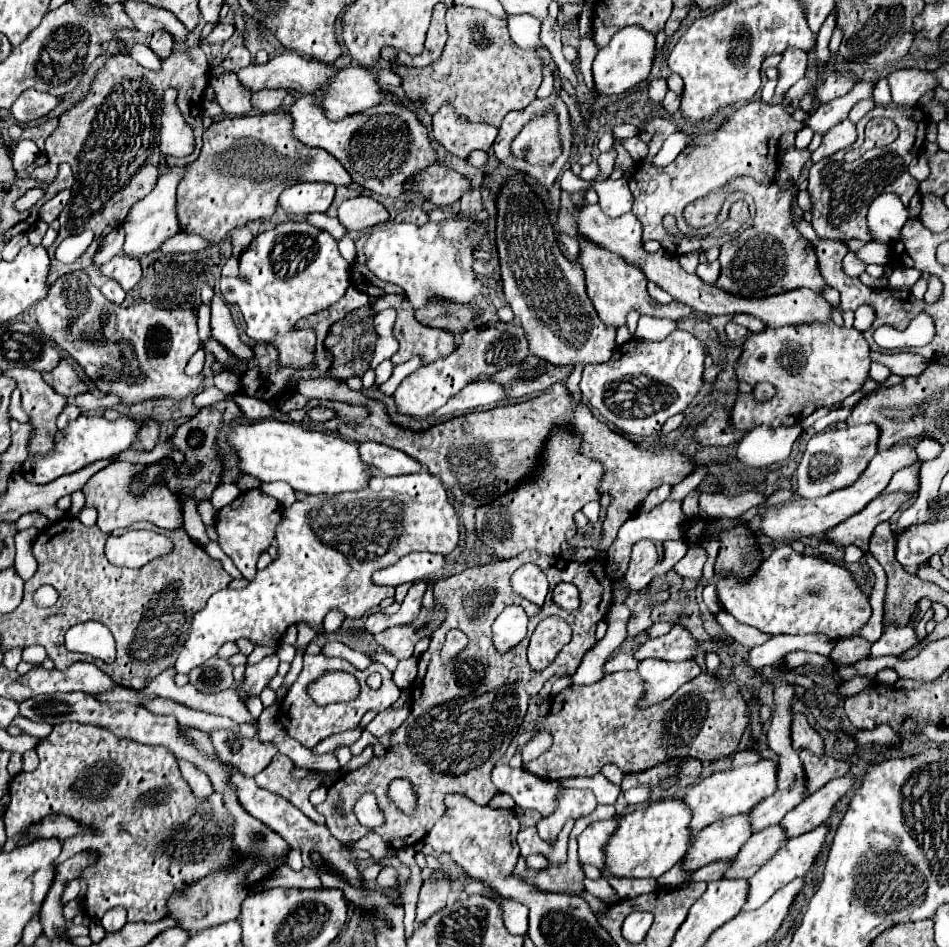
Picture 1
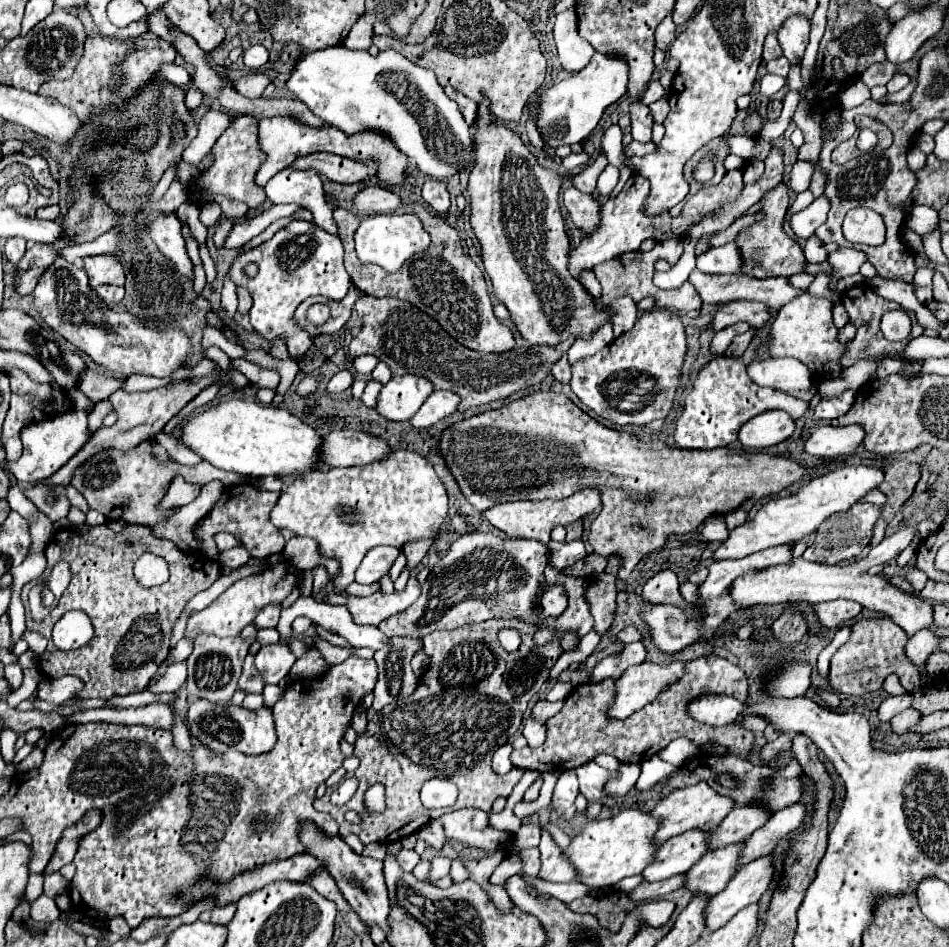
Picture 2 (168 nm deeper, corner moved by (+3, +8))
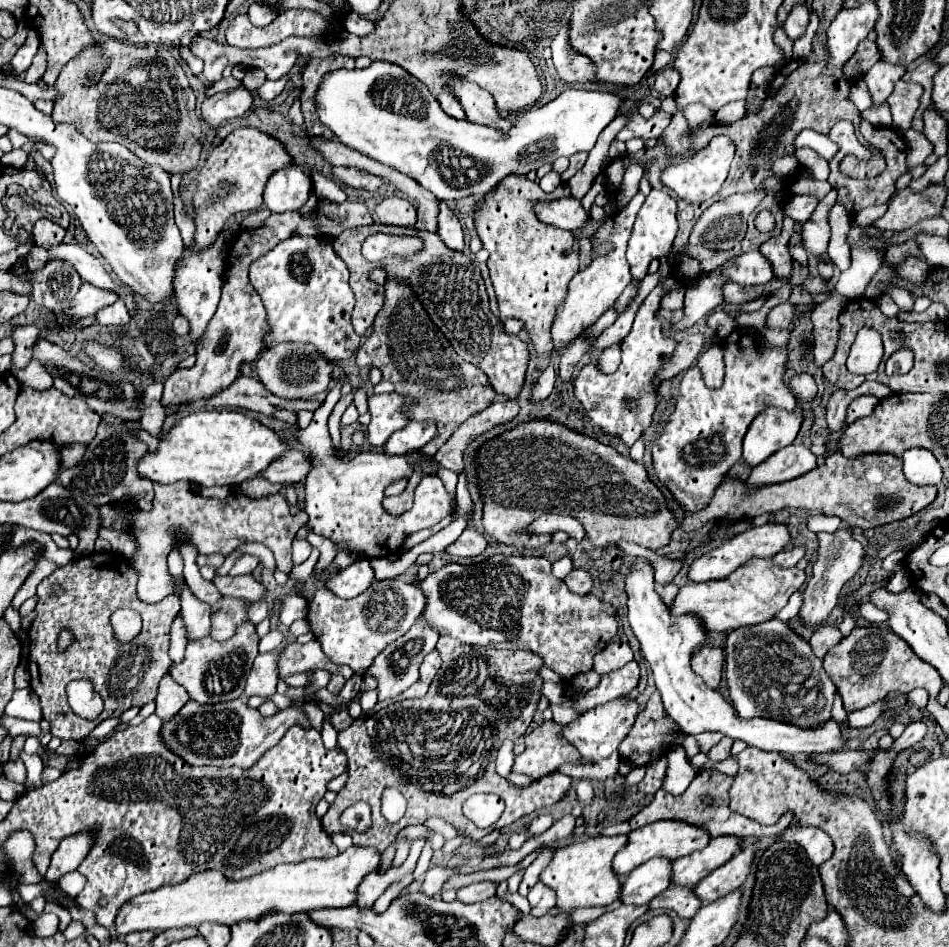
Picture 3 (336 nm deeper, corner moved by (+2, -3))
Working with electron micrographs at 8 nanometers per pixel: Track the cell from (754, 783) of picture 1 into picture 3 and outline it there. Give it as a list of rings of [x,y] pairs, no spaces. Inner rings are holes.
[[[665,821],[665,823],[651,823],[649,827],[639,827],[637,831],[631,831],[627,835],[627,845],[617,851],[613,859],[613,873],[617,877],[629,875],[635,867],[641,863],[653,859],[653,857],[665,857],[669,861],[675,861],[683,855],[691,855],[695,851],[701,851],[709,843],[709,833],[701,831],[699,827],[689,827],[689,823],[677,823],[677,821]]]

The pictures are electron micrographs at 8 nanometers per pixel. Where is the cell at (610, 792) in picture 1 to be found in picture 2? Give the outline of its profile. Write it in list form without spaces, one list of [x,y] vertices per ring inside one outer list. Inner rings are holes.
[[[620,764],[618,766],[618,776],[608,780],[604,790],[610,798],[620,798],[624,794],[628,794],[636,780],[638,780],[638,774],[640,774],[640,764]]]

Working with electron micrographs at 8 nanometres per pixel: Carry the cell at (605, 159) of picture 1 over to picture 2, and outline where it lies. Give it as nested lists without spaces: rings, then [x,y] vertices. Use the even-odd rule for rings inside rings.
[[[600,154],[590,166],[588,170],[582,170],[580,174],[576,174],[576,180],[572,180],[572,186],[576,186],[578,190],[586,192],[586,194],[592,194],[594,188],[596,188],[596,180],[600,176],[600,172],[608,166],[608,160],[604,154]]]

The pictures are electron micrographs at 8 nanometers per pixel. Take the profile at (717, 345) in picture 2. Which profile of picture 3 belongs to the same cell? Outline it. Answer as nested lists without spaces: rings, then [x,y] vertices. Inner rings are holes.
[[[717,343],[709,347],[705,353],[699,355],[697,367],[701,369],[703,381],[709,389],[719,389],[723,385],[725,377],[725,365],[723,365],[723,347]]]

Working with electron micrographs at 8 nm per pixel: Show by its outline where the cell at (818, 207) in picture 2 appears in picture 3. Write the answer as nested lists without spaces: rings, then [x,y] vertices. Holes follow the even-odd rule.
[[[833,185],[831,193],[817,205],[811,221],[807,221],[803,225],[803,233],[801,233],[803,235],[803,247],[815,257],[823,257],[827,251],[827,243],[829,243],[829,235],[831,235],[827,213],[833,207],[835,199],[837,199],[837,187]]]

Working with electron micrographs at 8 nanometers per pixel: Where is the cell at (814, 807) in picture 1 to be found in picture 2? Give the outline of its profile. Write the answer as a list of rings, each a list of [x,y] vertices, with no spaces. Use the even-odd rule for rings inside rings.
[[[796,802],[788,808],[782,808],[778,812],[774,812],[768,820],[768,824],[764,824],[764,828],[758,828],[748,840],[746,840],[746,848],[742,852],[740,864],[746,864],[748,860],[756,860],[762,858],[766,854],[770,854],[778,842],[782,838],[786,838],[788,834],[796,832],[804,818],[806,818],[806,804]]]

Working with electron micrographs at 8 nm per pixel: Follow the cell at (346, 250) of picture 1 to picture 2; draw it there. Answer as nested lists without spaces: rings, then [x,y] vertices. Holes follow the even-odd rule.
[[[284,168],[268,180],[264,192],[272,204],[290,204],[296,202],[308,208],[314,216],[314,222],[326,232],[338,236],[338,226],[334,222],[334,210],[326,204],[322,178],[312,170],[294,170]]]

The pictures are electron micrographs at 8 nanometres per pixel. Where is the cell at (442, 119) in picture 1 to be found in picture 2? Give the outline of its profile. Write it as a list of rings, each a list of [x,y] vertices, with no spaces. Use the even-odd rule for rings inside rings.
[[[446,86],[446,88],[444,88],[444,92],[446,92],[446,96],[448,96],[448,98],[452,98],[452,100],[460,106],[460,112],[462,112],[462,116],[466,118],[466,124],[468,124],[468,126],[472,126],[472,128],[476,128],[478,104],[476,104],[476,102],[472,102],[472,100],[468,100],[464,94],[456,92],[452,86]]]

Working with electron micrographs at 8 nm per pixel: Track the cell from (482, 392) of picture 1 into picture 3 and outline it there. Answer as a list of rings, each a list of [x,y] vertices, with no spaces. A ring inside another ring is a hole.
[[[407,423],[401,431],[393,433],[385,445],[383,453],[385,455],[407,455],[411,451],[419,451],[423,445],[427,445],[433,439],[435,431],[431,423]]]

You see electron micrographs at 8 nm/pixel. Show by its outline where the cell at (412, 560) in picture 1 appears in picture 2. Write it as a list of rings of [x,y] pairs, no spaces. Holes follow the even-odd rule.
[[[380,546],[380,548],[372,548],[362,564],[356,570],[356,582],[358,584],[372,584],[378,582],[382,576],[386,576],[390,572],[390,568],[394,566],[398,554],[402,550],[394,548],[394,546]]]

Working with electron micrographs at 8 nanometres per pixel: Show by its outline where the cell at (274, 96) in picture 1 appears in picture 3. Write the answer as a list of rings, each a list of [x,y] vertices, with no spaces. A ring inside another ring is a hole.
[[[233,89],[233,91],[223,91],[213,97],[207,97],[201,103],[201,117],[211,129],[219,129],[219,125],[227,119],[241,117],[253,107],[253,95],[245,89]]]

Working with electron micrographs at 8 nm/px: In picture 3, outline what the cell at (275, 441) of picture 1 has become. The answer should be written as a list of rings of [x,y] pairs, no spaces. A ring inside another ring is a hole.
[[[197,411],[183,415],[159,437],[155,451],[147,451],[137,463],[137,473],[153,483],[189,481],[195,485],[239,485],[255,479],[277,455],[291,449],[279,435],[239,411]]]

